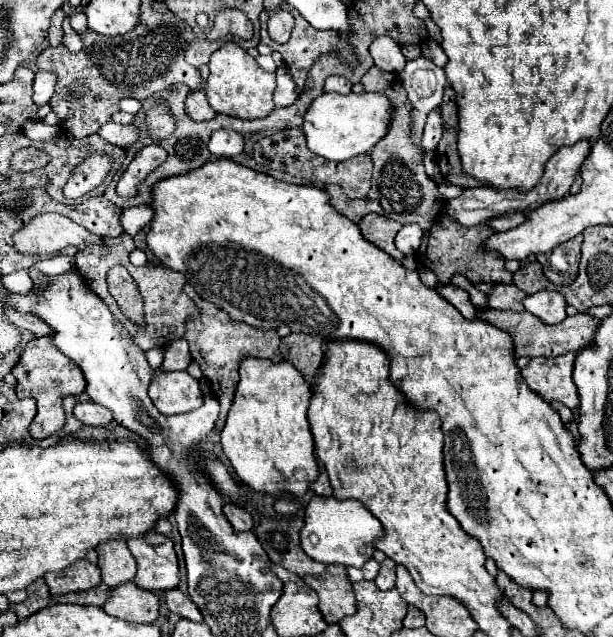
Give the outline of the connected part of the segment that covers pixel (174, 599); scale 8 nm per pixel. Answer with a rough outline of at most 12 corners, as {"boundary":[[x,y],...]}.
{"boundary":[[179,589],[165,591],[165,605],[189,621],[203,615]]}

